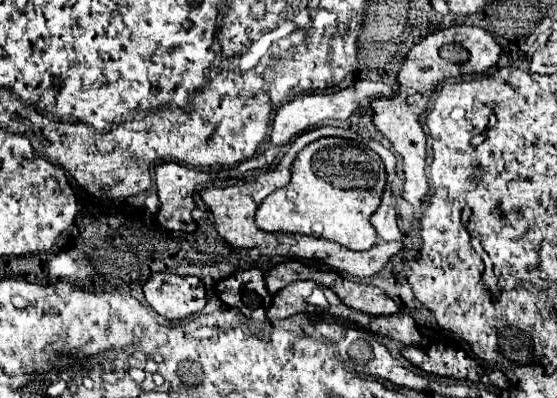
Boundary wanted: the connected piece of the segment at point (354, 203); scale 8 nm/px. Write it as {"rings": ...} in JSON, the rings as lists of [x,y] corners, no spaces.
{"rings":[[[319,138],[299,152],[291,168],[291,182],[263,200],[255,214],[255,224],[265,232],[307,234],[315,238],[333,240],[349,250],[369,250],[377,242],[377,232],[369,220],[373,212],[381,206],[387,176],[381,176],[377,184],[369,184],[369,188],[337,188],[337,184],[321,180],[321,176],[313,172],[313,156],[317,156],[317,152],[325,148],[325,144],[337,144],[337,138]]]}

